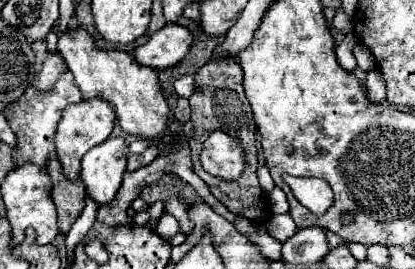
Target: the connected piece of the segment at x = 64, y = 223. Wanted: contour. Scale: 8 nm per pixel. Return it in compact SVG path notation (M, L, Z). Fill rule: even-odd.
M50 155L48 175L52 179L52 201L58 209L58 227L66 235L84 209L86 187L82 187L82 181L68 181L62 175L62 165L56 155Z

